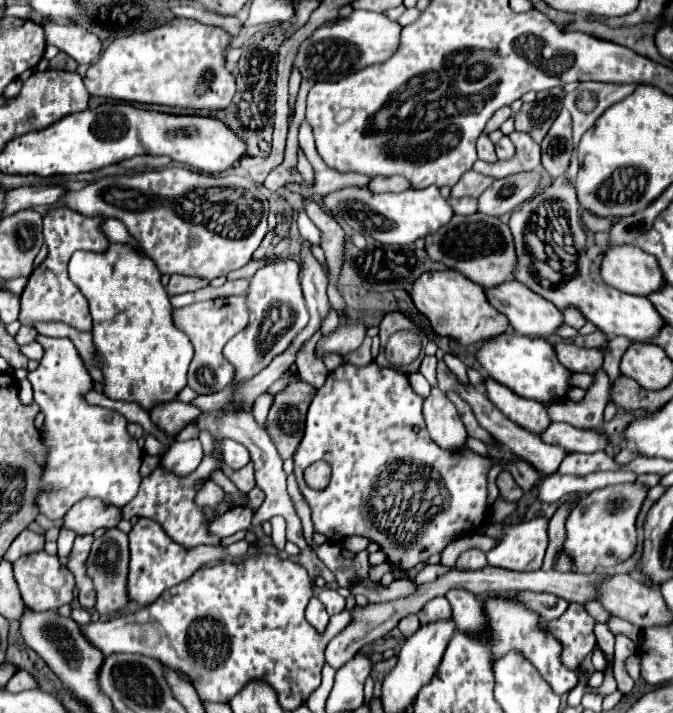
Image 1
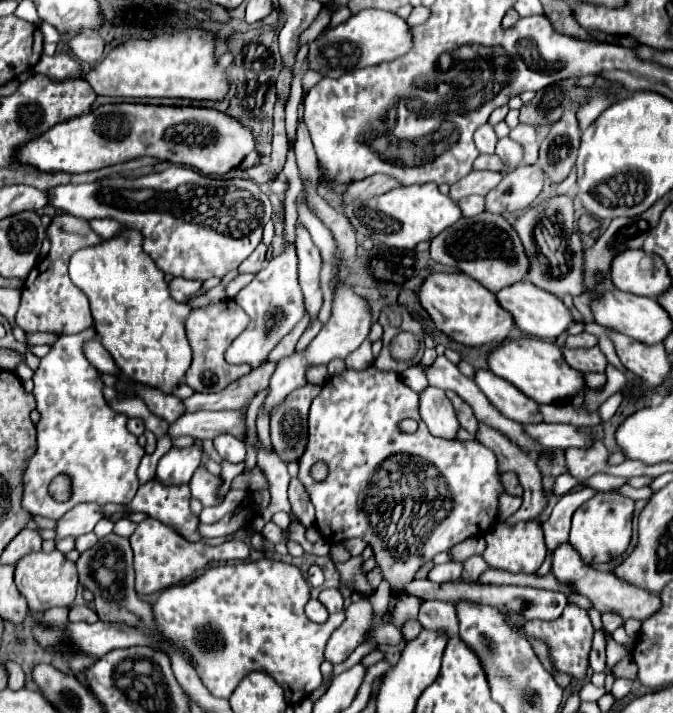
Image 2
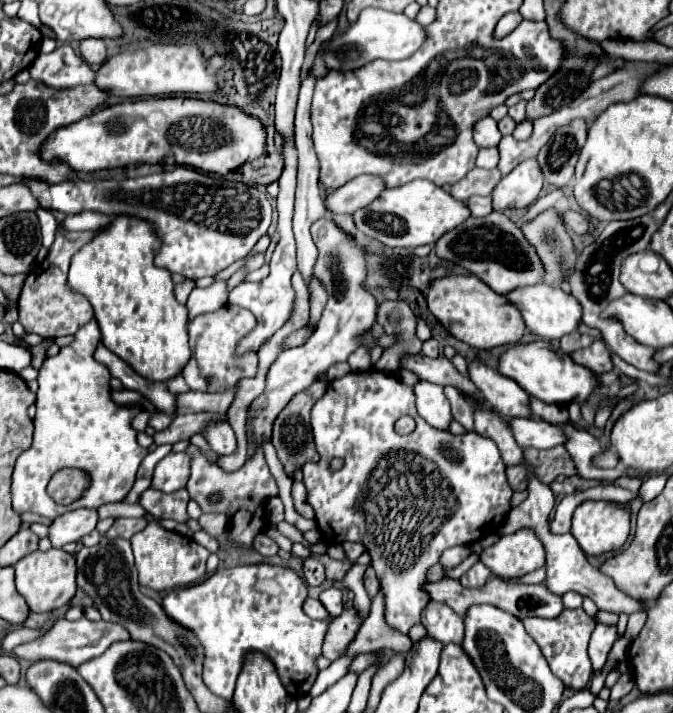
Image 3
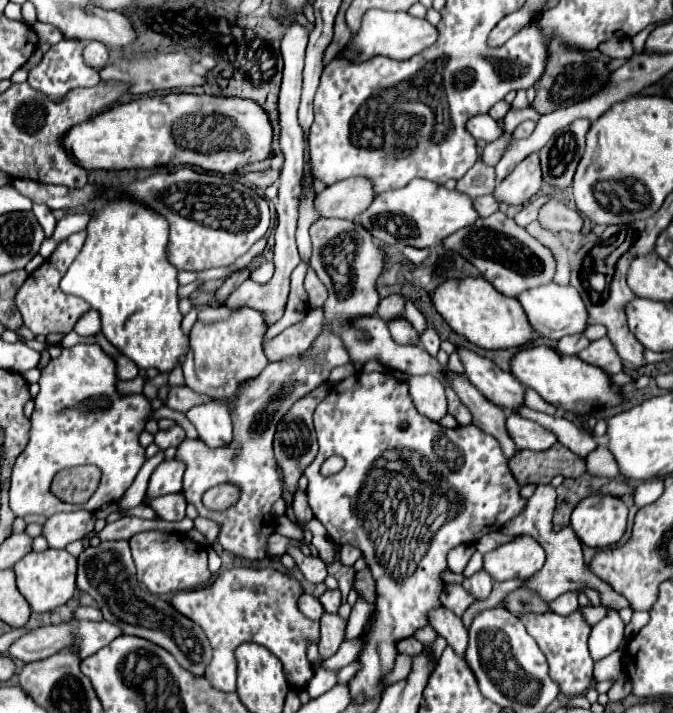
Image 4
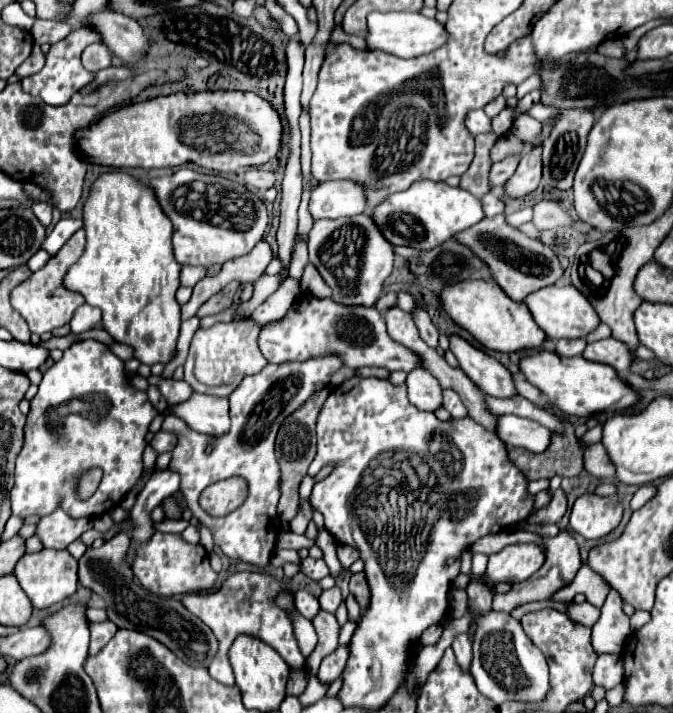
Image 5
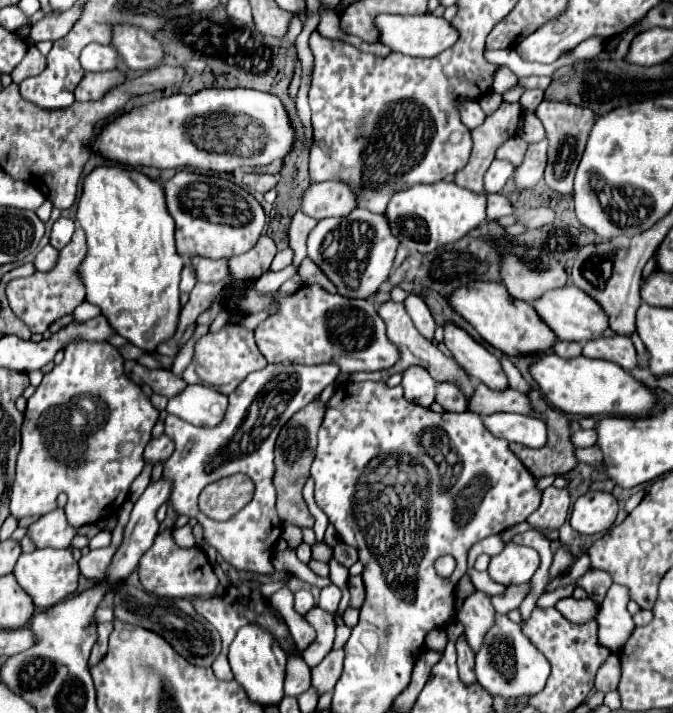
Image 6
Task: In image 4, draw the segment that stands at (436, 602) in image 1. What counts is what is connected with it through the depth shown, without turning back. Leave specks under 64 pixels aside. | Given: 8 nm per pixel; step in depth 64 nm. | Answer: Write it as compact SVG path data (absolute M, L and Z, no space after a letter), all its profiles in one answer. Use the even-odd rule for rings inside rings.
M438 606L436 610L428 612L428 624L434 628L438 636L442 636L456 650L456 654L464 656L468 634L466 634L466 628L460 616L456 616L446 606Z

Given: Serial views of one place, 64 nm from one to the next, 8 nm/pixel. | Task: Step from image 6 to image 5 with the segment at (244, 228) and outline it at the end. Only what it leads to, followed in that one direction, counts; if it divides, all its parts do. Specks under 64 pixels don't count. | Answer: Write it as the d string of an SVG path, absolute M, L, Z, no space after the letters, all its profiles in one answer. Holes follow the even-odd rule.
M180 168L172 176L152 178L148 186L154 190L156 200L162 208L162 212L172 220L174 234L172 234L172 250L174 258L180 266L212 266L212 264L224 264L232 258L248 254L264 236L268 226L268 210L264 202L250 192L246 186L232 182L228 178L222 178L218 174L200 174L190 168Z

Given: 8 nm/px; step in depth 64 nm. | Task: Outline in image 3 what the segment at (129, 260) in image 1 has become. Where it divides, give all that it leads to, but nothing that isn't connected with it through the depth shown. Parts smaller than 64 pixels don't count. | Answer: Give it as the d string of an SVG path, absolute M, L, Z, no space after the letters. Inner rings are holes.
M112 218L112 224L96 234L92 242L82 246L70 264L68 282L74 290L84 294L94 308L94 318L98 322L102 344L112 350L118 358L122 358L136 374L152 382L166 382L182 372L182 368L190 360L188 346L188 308L178 304L174 298L174 282L168 270L154 266L156 246L160 246L158 238L154 238L152 230L148 230L148 222L140 222L138 218Z

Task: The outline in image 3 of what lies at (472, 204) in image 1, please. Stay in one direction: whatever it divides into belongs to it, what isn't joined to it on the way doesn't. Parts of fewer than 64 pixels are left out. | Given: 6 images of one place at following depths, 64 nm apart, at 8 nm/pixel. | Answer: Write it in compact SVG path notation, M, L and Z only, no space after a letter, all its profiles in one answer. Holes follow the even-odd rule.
M472 196L466 200L466 206L470 208L472 216L484 216L492 212L492 198L490 196Z

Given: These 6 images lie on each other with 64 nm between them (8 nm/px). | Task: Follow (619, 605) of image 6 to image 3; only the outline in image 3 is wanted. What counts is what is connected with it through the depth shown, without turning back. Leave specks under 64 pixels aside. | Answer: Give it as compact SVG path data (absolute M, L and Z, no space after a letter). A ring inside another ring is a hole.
M596 624L592 638L590 638L590 662L594 670L600 670L606 662L606 656L612 648L612 644L616 642L616 626L604 626L604 624Z

